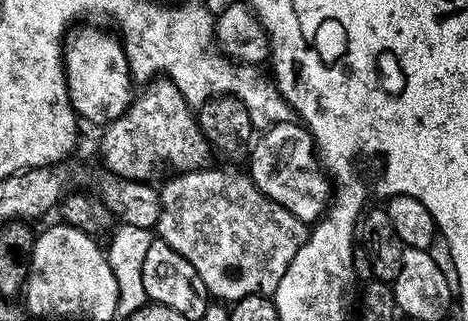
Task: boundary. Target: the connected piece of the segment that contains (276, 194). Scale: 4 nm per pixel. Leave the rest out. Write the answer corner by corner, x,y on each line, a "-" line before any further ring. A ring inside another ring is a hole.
288,121
266,128
260,135
263,136
260,139
258,136
250,148
249,176
257,189
277,205
284,206
303,223
311,225
322,219
333,198
333,187
328,176
316,167
315,141
306,127

